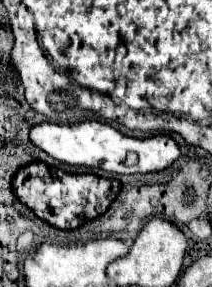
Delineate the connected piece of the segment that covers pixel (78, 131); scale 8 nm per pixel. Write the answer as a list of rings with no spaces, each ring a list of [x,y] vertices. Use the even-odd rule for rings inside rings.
[[[83,121],[75,125],[55,125],[39,123],[31,129],[31,141],[49,153],[53,159],[67,165],[99,167],[113,173],[153,173],[167,169],[179,155],[179,145],[169,135],[155,135],[149,139],[135,139],[119,133],[107,123],[101,121]]]

